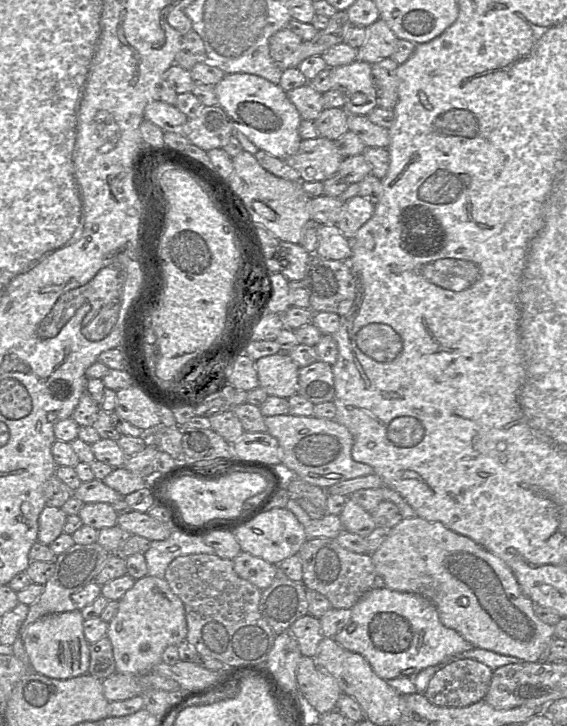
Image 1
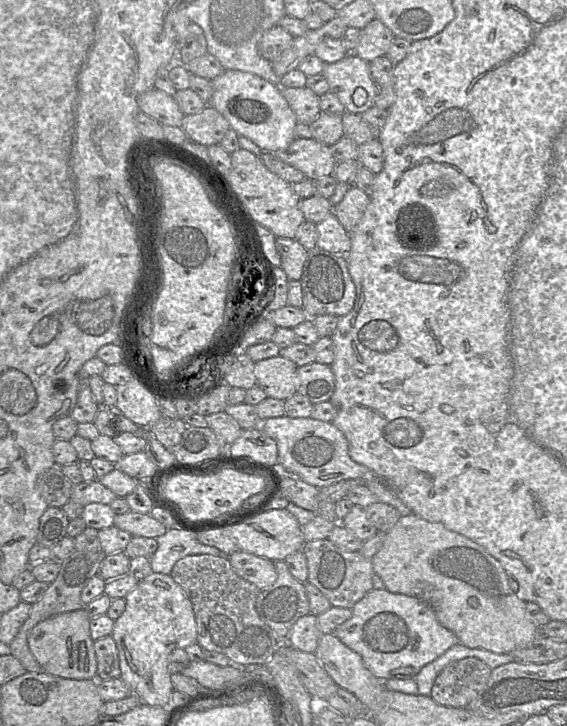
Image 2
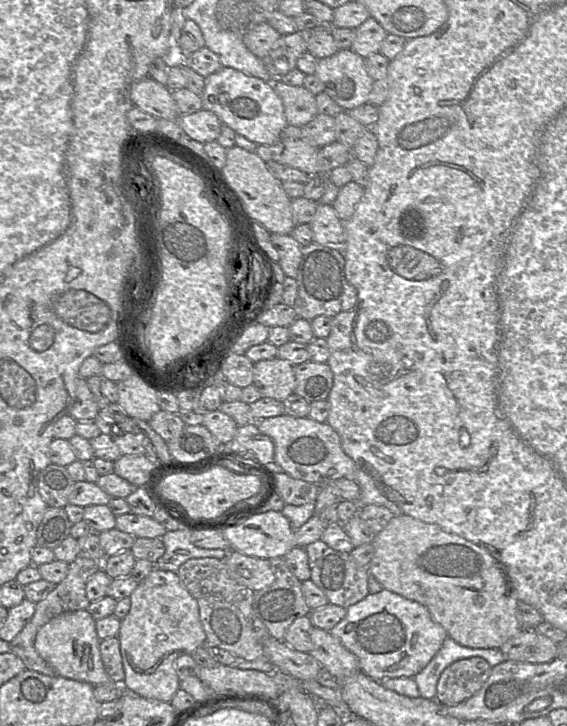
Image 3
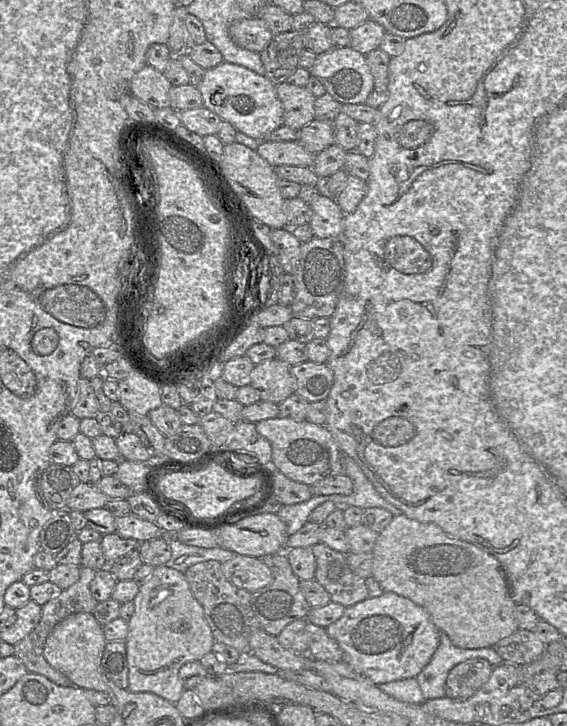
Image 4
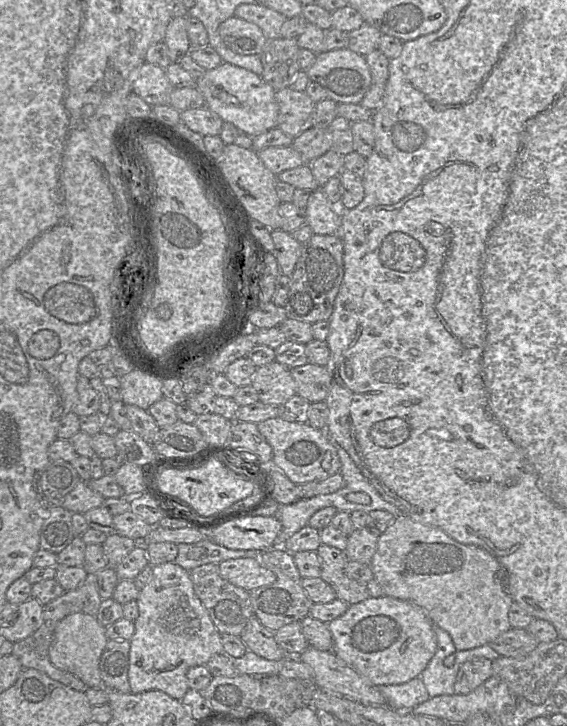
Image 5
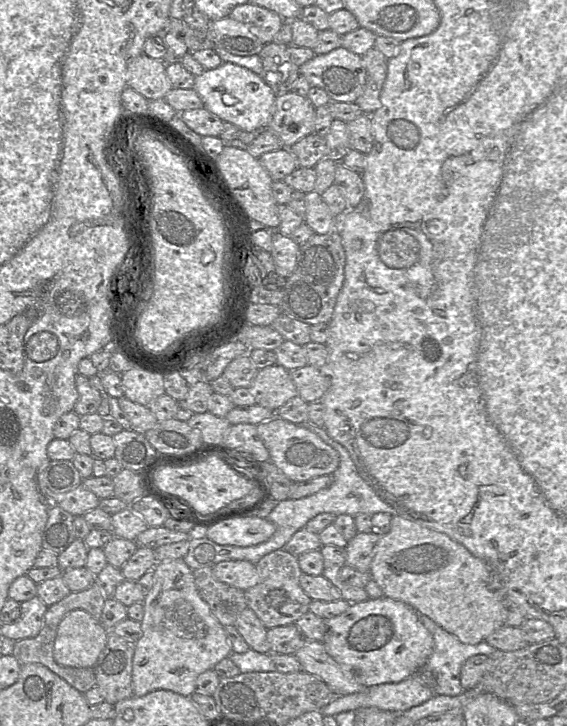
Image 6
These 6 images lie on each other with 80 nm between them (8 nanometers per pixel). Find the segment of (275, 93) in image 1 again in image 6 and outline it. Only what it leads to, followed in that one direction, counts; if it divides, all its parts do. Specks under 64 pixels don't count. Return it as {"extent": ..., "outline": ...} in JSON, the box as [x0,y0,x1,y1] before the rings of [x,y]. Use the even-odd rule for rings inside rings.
{"extent":[193,62,276,132],"outline":[[[224,62],[219,67],[204,70],[201,75],[195,76],[193,89],[203,102],[203,107],[219,117],[223,122],[229,122],[237,126],[243,132],[259,132],[268,127],[274,111],[276,95],[260,75],[253,71],[233,64]]]}

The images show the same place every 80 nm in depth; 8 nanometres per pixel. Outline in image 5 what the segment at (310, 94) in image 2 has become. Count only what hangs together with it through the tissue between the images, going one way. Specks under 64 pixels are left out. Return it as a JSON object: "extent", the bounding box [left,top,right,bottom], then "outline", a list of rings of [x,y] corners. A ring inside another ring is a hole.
{"extent":[275,87,316,137],"outline":[[[286,87],[275,92],[279,106],[278,125],[284,133],[296,137],[314,126],[314,106],[316,103],[306,92]]]}

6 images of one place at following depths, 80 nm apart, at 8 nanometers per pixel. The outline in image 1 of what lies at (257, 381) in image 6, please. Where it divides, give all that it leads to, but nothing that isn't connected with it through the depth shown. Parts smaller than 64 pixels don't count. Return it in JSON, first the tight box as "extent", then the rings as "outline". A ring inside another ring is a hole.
{"extent":[255,353,300,398],"outline":[[[279,353],[261,357],[255,361],[259,387],[269,396],[290,398],[298,393],[300,367],[289,353]]]}

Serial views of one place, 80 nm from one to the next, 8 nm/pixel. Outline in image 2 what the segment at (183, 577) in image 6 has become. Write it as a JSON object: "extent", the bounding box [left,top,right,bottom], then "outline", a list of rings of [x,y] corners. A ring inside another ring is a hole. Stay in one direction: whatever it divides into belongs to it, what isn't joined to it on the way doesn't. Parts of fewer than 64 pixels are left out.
{"extent":[111,572,197,707],"outline":[[[152,572],[125,596],[125,610],[114,621],[111,633],[119,656],[121,679],[142,703],[166,707],[174,691],[168,657],[175,649],[197,643],[192,604],[183,589],[168,574]]]}

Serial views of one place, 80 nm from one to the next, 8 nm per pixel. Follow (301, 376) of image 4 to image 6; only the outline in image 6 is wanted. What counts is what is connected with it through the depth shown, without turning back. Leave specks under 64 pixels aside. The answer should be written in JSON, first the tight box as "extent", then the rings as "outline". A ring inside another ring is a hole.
{"extent":[290,364,329,403],"outline":[[[307,364],[290,373],[298,396],[307,403],[322,401],[322,397],[329,388],[328,378],[322,373],[322,370]]]}

